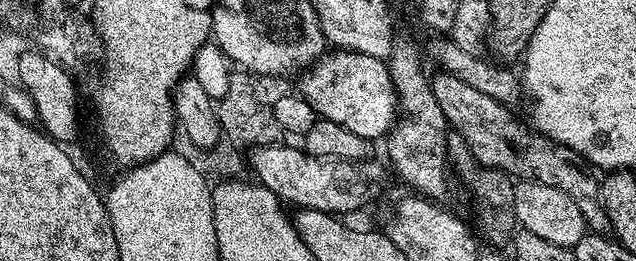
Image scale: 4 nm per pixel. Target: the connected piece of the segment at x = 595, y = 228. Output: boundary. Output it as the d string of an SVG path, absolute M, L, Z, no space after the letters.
M447 71L432 74L430 80L433 97L437 97L437 105L441 105L441 113L445 113L450 130L465 137L465 145L469 145L473 157L482 167L501 169L525 183L540 183L561 189L561 193L566 193L577 204L577 209L581 209L581 217L585 217L588 228L594 234L607 235L611 231L600 180L590 175L592 172L584 166L577 152L545 137L533 127L523 125L512 108L501 101L493 101L493 97L480 93L478 89L473 89L473 85Z

